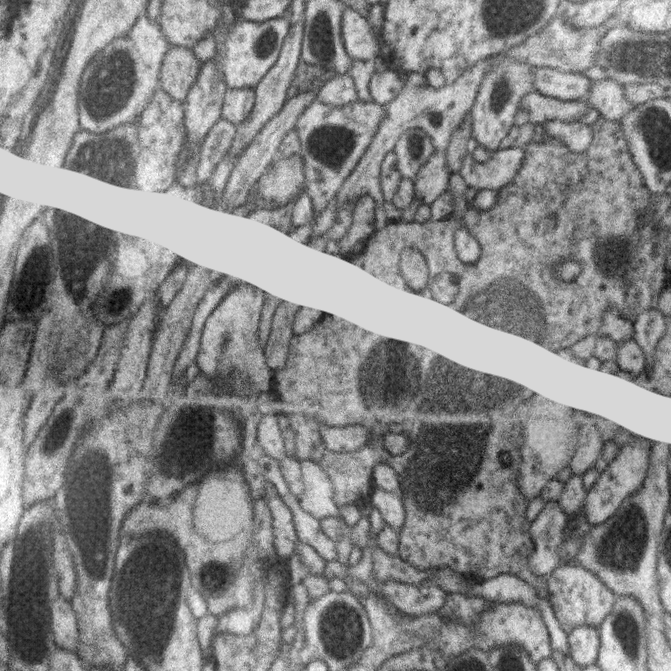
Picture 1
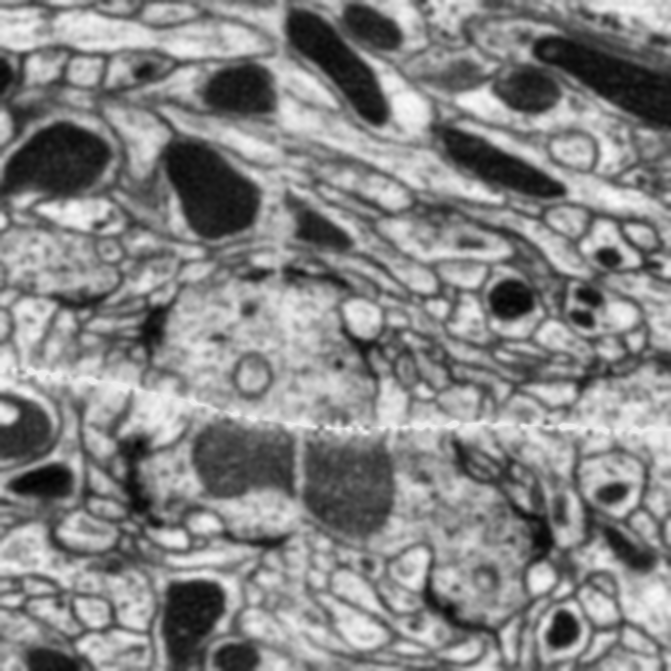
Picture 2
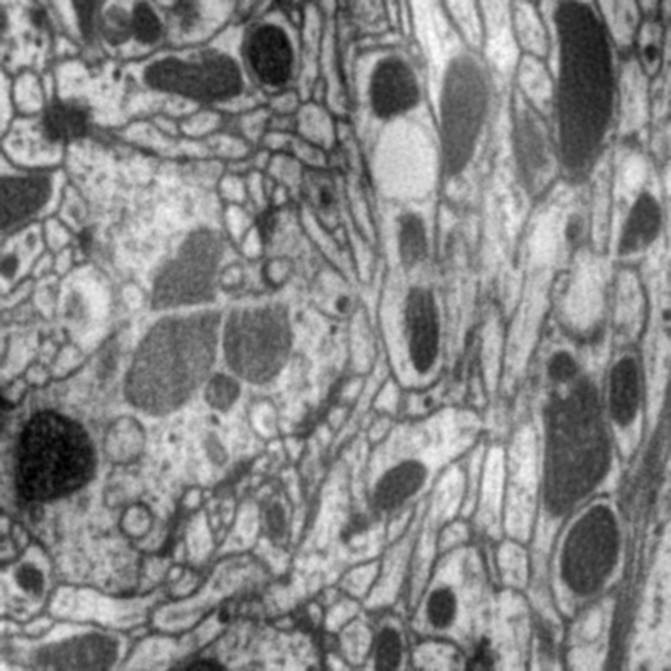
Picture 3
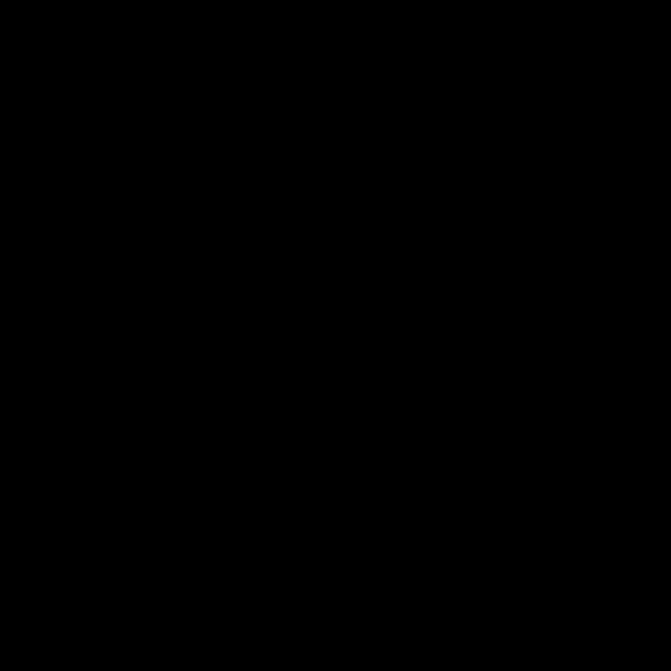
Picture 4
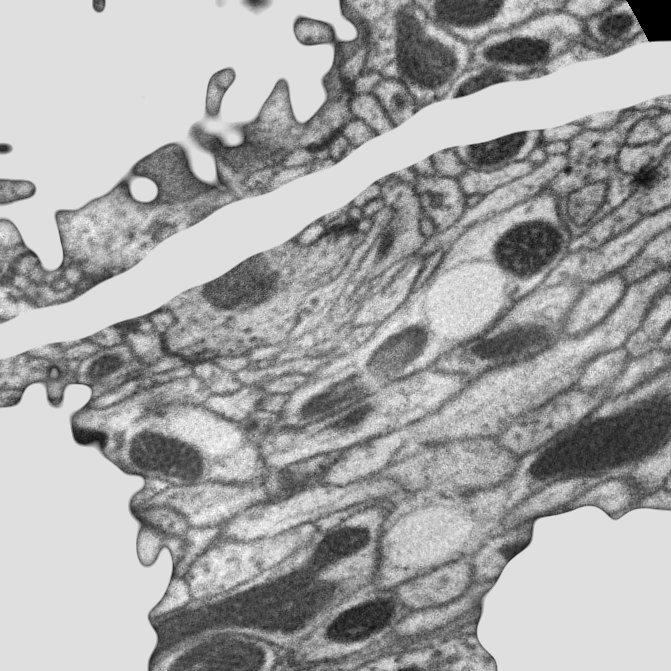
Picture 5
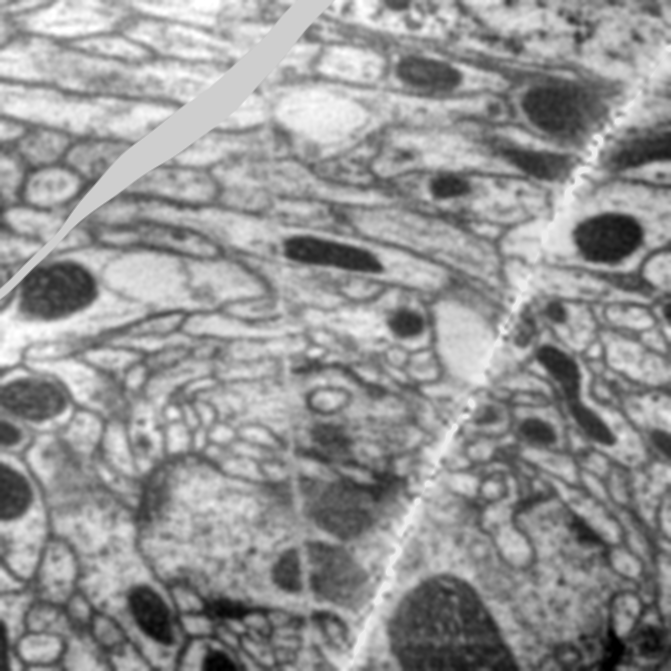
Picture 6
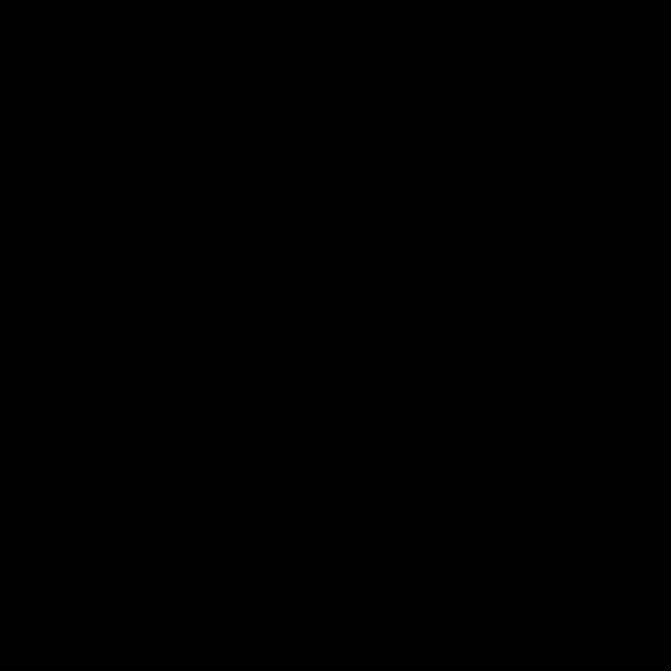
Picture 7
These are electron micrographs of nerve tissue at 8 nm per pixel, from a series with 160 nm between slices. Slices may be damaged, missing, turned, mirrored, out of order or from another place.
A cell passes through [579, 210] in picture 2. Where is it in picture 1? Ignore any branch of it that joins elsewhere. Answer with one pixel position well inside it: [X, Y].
[238, 101]

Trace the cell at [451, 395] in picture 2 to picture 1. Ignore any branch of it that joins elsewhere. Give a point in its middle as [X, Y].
[434, 176]

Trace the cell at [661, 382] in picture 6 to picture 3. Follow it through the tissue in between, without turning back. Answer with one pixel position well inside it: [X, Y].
[395, 563]

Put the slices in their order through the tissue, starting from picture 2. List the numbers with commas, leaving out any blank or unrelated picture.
2, 1, 3, 5, 6

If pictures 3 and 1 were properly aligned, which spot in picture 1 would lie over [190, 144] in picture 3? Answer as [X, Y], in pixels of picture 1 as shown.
[433, 570]

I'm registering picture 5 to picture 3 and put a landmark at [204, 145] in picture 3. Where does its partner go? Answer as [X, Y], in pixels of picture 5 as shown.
[369, 96]

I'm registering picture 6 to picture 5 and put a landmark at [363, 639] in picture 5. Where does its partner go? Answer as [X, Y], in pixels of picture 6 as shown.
[418, 50]

